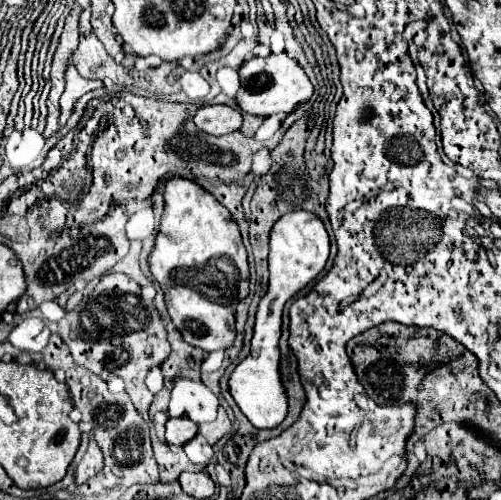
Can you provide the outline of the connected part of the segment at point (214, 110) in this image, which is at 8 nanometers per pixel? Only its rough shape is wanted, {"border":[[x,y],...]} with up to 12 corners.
{"border":[[202,105],[200,131],[218,137],[240,129],[242,115],[228,105]]}

